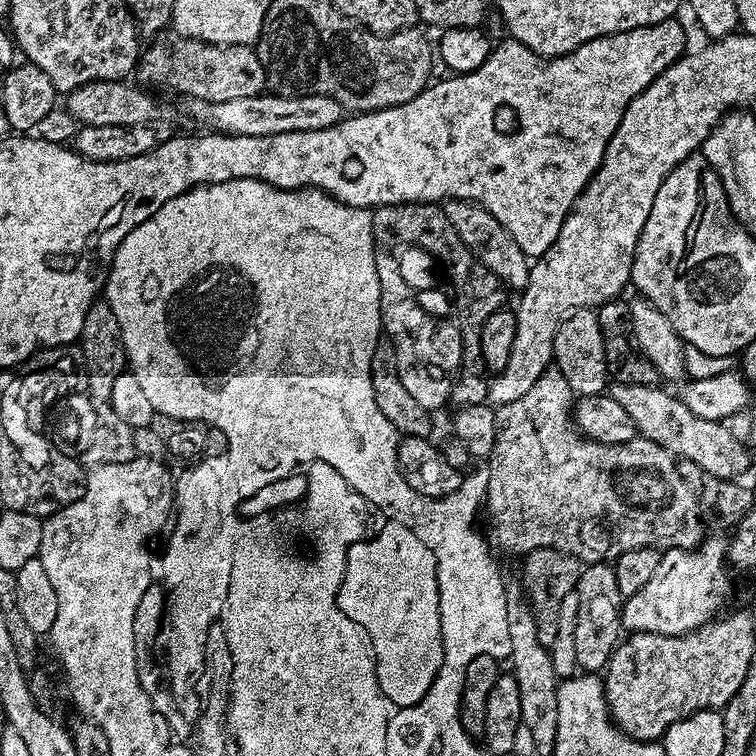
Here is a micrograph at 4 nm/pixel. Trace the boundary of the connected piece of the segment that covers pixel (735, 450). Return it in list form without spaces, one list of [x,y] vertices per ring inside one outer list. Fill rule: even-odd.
[[[613,383],[610,395],[626,410],[626,414],[630,414],[630,422],[634,422],[637,433],[643,439],[662,446],[662,450],[669,452],[677,461],[695,462],[696,465],[702,466],[702,470],[723,480],[743,477],[743,472],[748,468],[749,449],[741,437],[740,441],[727,428],[727,423],[698,418],[684,405],[679,395],[671,396],[664,386]]]

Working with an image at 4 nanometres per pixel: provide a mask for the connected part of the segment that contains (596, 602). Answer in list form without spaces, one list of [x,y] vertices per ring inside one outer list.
[[[611,563],[589,564],[576,583],[578,614],[573,628],[573,646],[579,667],[588,674],[600,674],[607,669],[616,648],[622,643],[620,610],[625,596],[618,588],[615,567]]]

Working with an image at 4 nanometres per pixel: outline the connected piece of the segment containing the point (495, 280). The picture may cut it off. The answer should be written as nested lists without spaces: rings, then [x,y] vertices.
[[[439,203],[381,204],[379,208],[372,212],[372,233],[377,245],[392,246],[388,244],[396,244],[395,246],[406,248],[421,248],[429,252],[431,256],[437,257],[442,261],[443,267],[446,269],[446,280],[448,276],[453,290],[456,291],[456,316],[454,315],[454,323],[460,330],[460,340],[464,344],[464,357],[460,360],[459,375],[457,375],[452,385],[450,400],[456,406],[461,404],[478,404],[487,401],[489,381],[485,377],[480,377],[480,372],[483,373],[485,371],[484,359],[480,357],[480,335],[482,334],[482,326],[486,322],[486,318],[490,318],[490,314],[501,311],[505,307],[504,292],[506,293],[506,285],[498,278],[498,274],[494,274],[494,270],[487,268],[464,245],[462,238],[458,238],[458,234],[450,226],[450,218],[446,218],[443,207]]]

